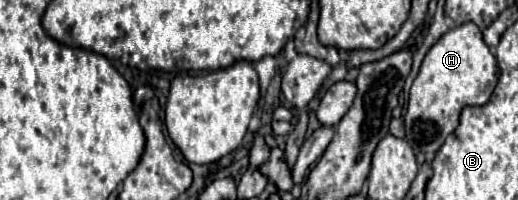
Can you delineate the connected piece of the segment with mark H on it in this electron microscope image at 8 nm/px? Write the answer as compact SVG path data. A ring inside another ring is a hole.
M472 22L448 30L426 54L420 72L410 88L408 110L404 114L406 140L416 152L432 156L444 140L456 130L460 114L466 106L484 106L492 92L496 78L496 58L482 40L482 32Z

